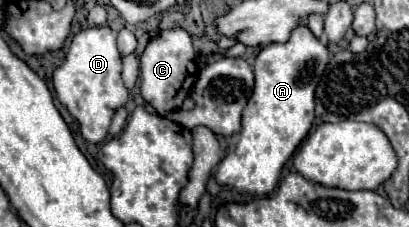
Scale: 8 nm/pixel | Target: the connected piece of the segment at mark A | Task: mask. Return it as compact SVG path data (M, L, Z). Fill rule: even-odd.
M304 25L296 27L292 31L292 37L286 43L272 43L258 53L256 65L254 65L256 85L242 113L242 131L238 139L232 145L228 145L228 151L222 163L216 165L216 175L214 175L216 183L228 185L240 191L242 195L250 195L250 197L262 197L274 191L284 163L290 159L290 155L296 151L296 147L302 143L302 139L308 135L314 123L314 89L328 61L330 61L328 47L320 43Z

